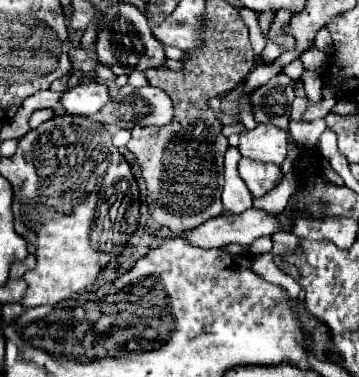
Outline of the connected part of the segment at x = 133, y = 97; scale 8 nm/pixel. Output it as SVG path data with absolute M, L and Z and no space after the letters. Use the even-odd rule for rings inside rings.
M125 84L95 118L101 124L131 130L137 124L167 126L173 122L173 100L161 88L133 88Z

